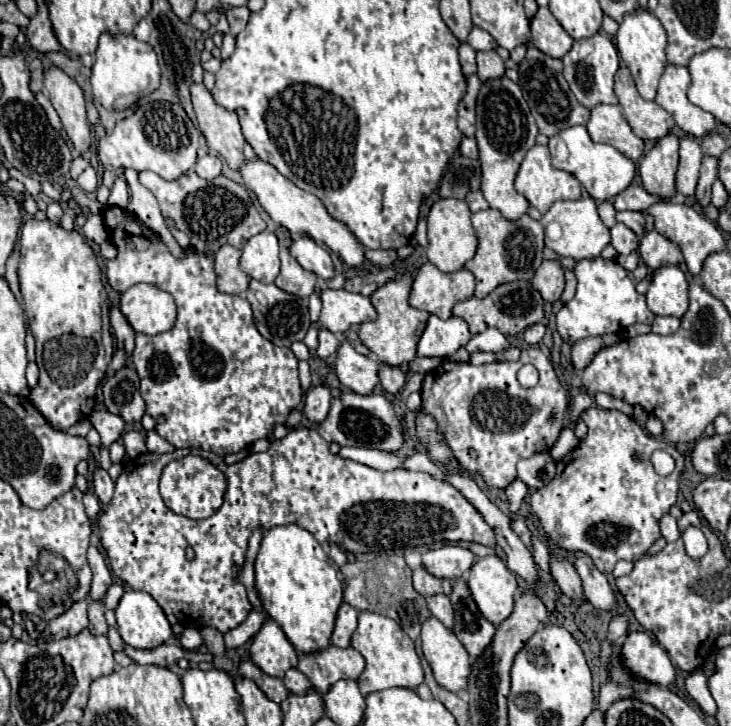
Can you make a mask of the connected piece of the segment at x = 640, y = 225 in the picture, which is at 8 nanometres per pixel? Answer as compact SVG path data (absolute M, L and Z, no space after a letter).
M616 212L616 220L626 224L638 238L646 234L646 218L642 212Z

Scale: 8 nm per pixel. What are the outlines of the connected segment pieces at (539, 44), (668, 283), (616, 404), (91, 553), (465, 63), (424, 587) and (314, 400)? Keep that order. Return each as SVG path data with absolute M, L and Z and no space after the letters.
M538 8L532 18L532 44L552 58L562 58L572 48L570 34L560 26L548 8Z
M678 266L658 268L646 292L648 308L656 316L682 318L688 310L688 280Z
M594 396L594 400L596 400L596 404L598 404L600 408L620 410L620 412L624 412L626 416L632 416L632 414L634 414L634 408L632 408L628 402L618 400L618 398L614 398L614 396Z
M90 546L88 550L88 564L92 568L92 590L90 590L90 598L94 602L102 602L106 596L108 586L112 584L112 574L102 558L102 554L98 552L96 546Z
M460 44L460 66L464 76L476 74L476 52L468 44Z
M422 566L414 570L414 588L416 588L418 594L422 594L422 596L426 596L426 598L440 593L449 596L452 591L452 586L448 580L434 578L432 574L424 572Z
M326 384L310 386L310 390L304 394L304 414L312 424L318 424L328 416L330 410L330 388Z

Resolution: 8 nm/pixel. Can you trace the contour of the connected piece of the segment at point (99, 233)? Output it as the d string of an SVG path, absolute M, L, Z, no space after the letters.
M96 214L87 218L83 226L83 233L88 240L92 240L97 245L103 244L109 236L108 228L106 228L102 216Z

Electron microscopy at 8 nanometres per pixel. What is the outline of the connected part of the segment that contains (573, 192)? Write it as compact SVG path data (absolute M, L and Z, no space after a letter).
M534 146L528 150L516 176L516 192L520 192L540 214L556 200L578 200L582 198L580 182L552 166L550 152L546 146Z

